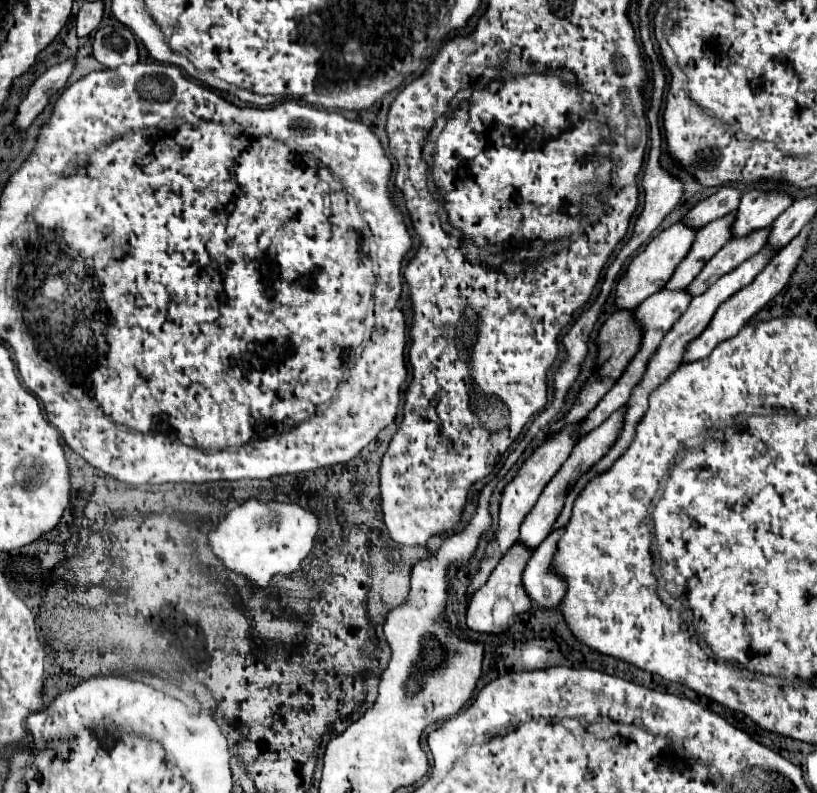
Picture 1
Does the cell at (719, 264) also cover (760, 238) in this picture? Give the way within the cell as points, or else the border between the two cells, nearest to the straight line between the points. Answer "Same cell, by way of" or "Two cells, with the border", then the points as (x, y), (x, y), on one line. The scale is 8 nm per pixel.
Same cell, by way of (720, 259)

